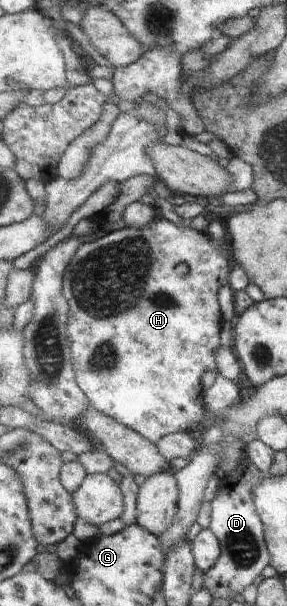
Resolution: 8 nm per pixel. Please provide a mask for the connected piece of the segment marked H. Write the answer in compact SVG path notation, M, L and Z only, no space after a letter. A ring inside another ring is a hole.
M160 216L146 228L125 227L115 231L109 230L107 235L100 235L85 242L75 254L74 261L70 263L64 278L64 294L70 303L70 336L78 384L88 395L92 406L139 432L156 446L166 435L182 432L189 427L204 423L208 411L202 377L207 370L218 373L216 351L222 346L219 333L225 321L222 309L219 307L217 293L223 286L230 285L230 273L233 266L230 238L225 239L221 244L216 244L207 232L199 232L192 226L189 227L187 221L185 225L179 226Z

